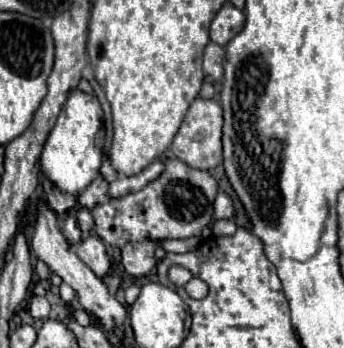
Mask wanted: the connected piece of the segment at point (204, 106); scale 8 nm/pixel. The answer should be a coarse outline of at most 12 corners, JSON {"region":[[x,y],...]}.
{"region":[[219,101],[191,103],[171,153],[195,169],[221,157]]}

